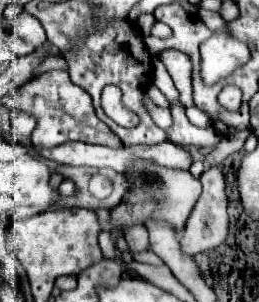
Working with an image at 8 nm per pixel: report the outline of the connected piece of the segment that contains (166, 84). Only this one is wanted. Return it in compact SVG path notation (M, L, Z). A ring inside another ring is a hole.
M153 59L153 83L159 85L161 93L169 101L169 107L175 105L175 103L179 103L179 91L175 89L175 85L173 85L173 81L171 81L165 65L161 63L161 59Z

